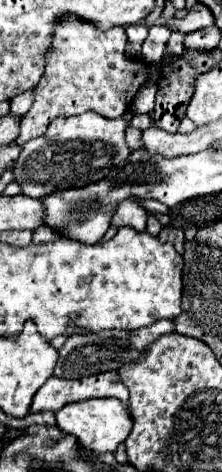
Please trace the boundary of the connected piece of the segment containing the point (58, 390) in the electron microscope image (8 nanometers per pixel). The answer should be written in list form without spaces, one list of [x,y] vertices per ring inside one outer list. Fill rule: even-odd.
[[[105,372],[99,376],[87,376],[79,380],[55,378],[51,376],[35,394],[35,402],[31,404],[31,414],[37,412],[55,412],[63,408],[67,402],[79,402],[89,398],[117,398],[125,406],[129,406],[127,386],[121,382],[117,372]]]

